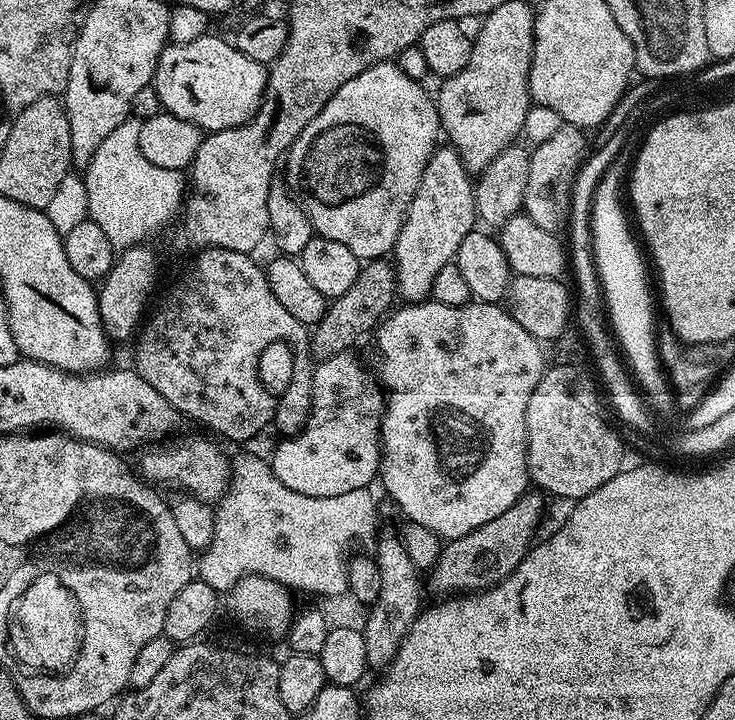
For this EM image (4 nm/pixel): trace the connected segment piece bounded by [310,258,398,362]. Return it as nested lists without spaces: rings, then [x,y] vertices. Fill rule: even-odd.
[[[384,258],[367,261],[361,267],[358,278],[354,278],[354,286],[350,286],[346,294],[335,297],[324,311],[323,318],[311,329],[310,355],[313,361],[319,362],[345,355],[351,349],[348,347],[363,332],[371,333],[380,321],[389,315],[393,307],[392,299],[395,301],[397,296],[395,267]]]

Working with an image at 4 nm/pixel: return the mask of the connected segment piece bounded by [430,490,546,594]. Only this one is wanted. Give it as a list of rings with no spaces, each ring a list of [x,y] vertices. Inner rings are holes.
[[[529,490],[518,498],[518,502],[514,502],[514,506],[510,506],[510,510],[486,522],[486,526],[478,526],[462,538],[447,541],[440,549],[436,564],[430,569],[433,590],[444,592],[440,594],[453,590],[475,594],[505,580],[522,563],[530,545],[537,539],[536,527],[544,516],[544,500],[545,493]]]

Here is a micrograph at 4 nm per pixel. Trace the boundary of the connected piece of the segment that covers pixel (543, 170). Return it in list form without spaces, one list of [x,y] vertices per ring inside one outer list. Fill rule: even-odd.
[[[563,124],[550,138],[546,138],[541,144],[531,149],[532,156],[527,157],[528,173],[526,174],[526,188],[524,190],[523,215],[529,216],[534,223],[542,226],[542,230],[559,233],[568,223],[568,213],[574,199],[572,183],[576,181],[576,173],[586,159],[586,147],[584,148],[585,133],[573,124]]]

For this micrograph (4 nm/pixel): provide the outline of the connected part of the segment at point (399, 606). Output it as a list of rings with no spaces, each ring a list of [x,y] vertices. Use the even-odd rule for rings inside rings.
[[[381,535],[376,541],[374,559],[380,575],[380,589],[378,598],[371,601],[372,613],[362,623],[362,631],[366,638],[366,662],[369,669],[387,669],[393,658],[396,657],[398,646],[404,641],[416,617],[422,611],[420,604],[420,576],[421,569],[414,566],[410,554],[406,554],[404,543],[399,535]]]

